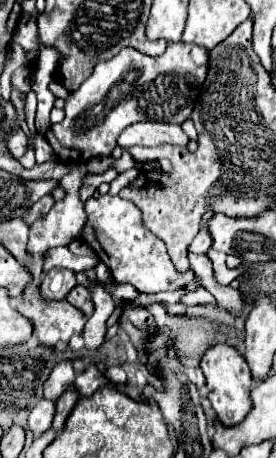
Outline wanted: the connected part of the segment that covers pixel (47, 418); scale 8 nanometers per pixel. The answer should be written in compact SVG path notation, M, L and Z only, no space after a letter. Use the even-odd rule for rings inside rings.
M42 399L28 417L28 429L32 431L34 437L40 437L44 431L50 429L52 425L52 417L54 417L54 403Z

